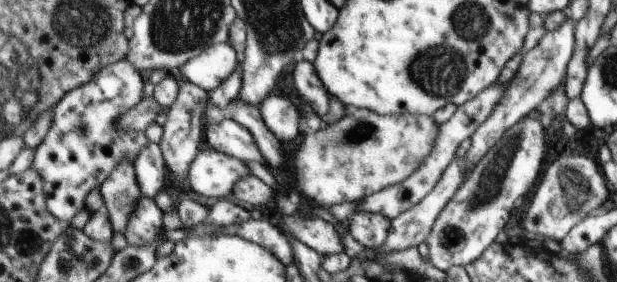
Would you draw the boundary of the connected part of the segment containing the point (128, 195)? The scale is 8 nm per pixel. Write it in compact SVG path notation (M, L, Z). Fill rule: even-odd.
M124 159L110 180L102 186L102 191L115 232L126 234L131 219L145 197L134 162Z

